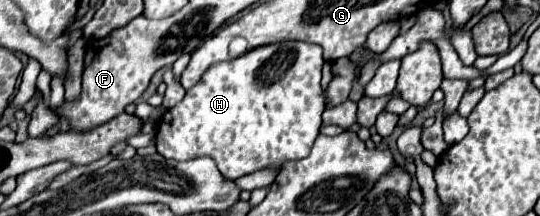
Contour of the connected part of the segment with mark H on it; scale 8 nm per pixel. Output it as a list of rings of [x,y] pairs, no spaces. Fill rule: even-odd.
[[[288,41],[264,45],[238,59],[208,67],[202,79],[186,91],[184,99],[162,115],[156,131],[156,151],[166,159],[176,161],[208,155],[216,161],[220,173],[232,181],[260,169],[282,171],[286,161],[306,157],[318,137],[322,113],[326,109],[320,87],[322,65],[324,59],[320,45]]]

